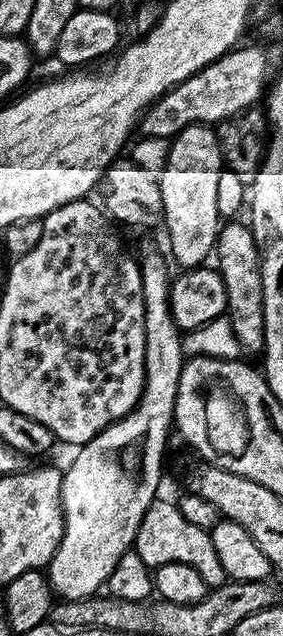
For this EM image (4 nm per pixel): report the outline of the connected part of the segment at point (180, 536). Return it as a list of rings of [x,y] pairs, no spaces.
[[[164,498],[154,500],[147,514],[143,514],[143,522],[137,531],[135,550],[150,570],[159,569],[171,562],[183,562],[195,566],[195,570],[203,574],[210,589],[226,583],[227,577],[219,562],[219,554],[215,554],[215,546],[211,542],[209,532],[195,526],[192,522],[187,522],[187,518],[183,518],[183,514],[177,509],[172,499],[170,501]]]

